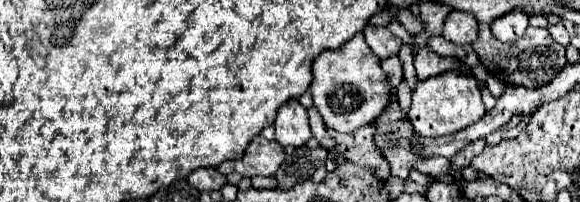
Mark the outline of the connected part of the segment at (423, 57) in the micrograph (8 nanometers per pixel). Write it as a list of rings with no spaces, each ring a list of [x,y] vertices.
[[[422,47],[416,55],[414,55],[414,67],[418,73],[420,81],[426,81],[434,75],[442,75],[448,73],[452,69],[456,69],[458,61],[454,57],[442,57],[434,51],[430,51],[428,47]]]

